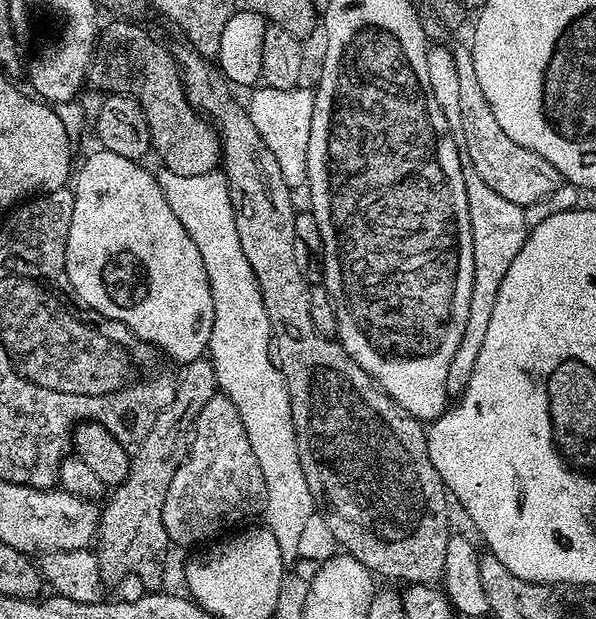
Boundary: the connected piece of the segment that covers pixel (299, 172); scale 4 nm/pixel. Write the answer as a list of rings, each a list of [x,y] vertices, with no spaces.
[[[266,86],[258,87],[252,91],[253,96],[247,102],[247,109],[251,116],[252,124],[256,131],[263,136],[264,143],[271,152],[275,153],[275,158],[279,160],[279,166],[283,170],[283,178],[287,180],[290,189],[297,190],[301,184],[304,185],[308,178],[306,176],[307,164],[307,143],[310,139],[311,116],[314,115],[314,96],[315,92],[309,87],[296,86],[291,89],[271,89]]]

